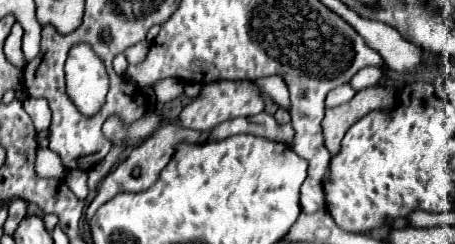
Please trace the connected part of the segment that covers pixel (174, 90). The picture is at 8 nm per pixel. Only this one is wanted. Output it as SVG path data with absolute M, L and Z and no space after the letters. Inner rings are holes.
M165 78L165 80L157 80L155 82L155 94L157 94L157 102L165 104L175 100L177 96L183 94L183 84L175 78Z

